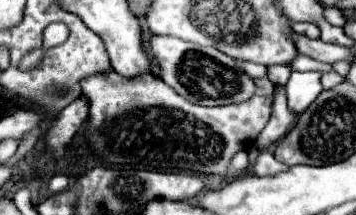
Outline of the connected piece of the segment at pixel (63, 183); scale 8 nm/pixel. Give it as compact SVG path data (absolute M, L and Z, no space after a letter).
M55 173L53 178L49 180L49 190L51 190L51 194L59 194L59 192L63 192L68 185L69 179L67 176L58 176L58 173Z

